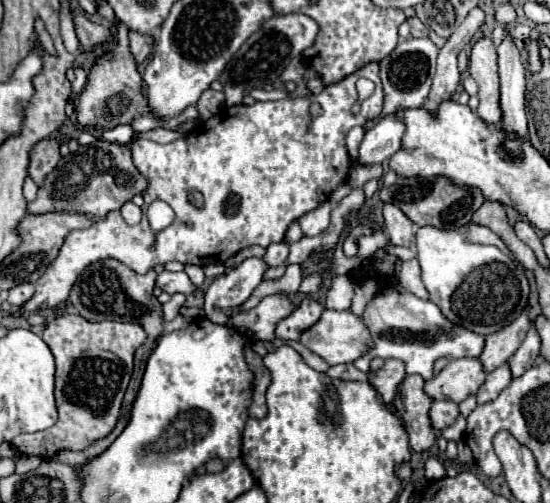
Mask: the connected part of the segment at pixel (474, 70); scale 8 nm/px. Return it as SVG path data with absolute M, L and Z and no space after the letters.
M479 38L469 56L469 74L479 84L479 108L477 116L489 124L501 120L499 110L499 74L497 74L497 50L491 38Z

